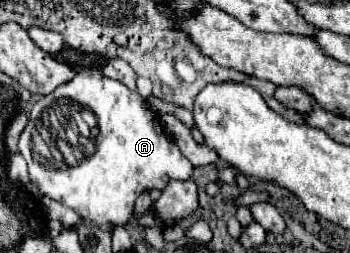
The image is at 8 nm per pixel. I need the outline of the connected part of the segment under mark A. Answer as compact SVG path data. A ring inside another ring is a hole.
M83 68L71 82L59 86L51 96L37 102L31 110L31 120L19 138L19 152L29 164L29 178L39 190L43 190L43 196L73 208L83 220L97 226L127 224L133 218L135 200L141 192L153 188L163 190L169 180L189 180L191 176L191 162L167 136L161 120L145 106L145 100L125 84L89 68ZM59 98L67 98L69 114L87 124L87 132L81 134L81 140L95 140L95 152L81 158L77 166L51 168L33 158L31 134L43 108Z

